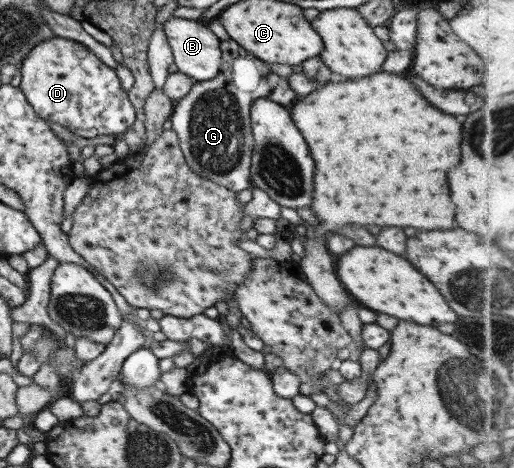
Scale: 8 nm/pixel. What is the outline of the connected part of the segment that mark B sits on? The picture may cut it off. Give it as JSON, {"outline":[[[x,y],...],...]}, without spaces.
{"outline":[[[171,16],[163,24],[168,47],[171,50],[172,62],[178,68],[178,72],[192,78],[196,83],[211,80],[218,75],[222,64],[220,53],[220,40],[207,25],[198,20],[188,20]]]}

